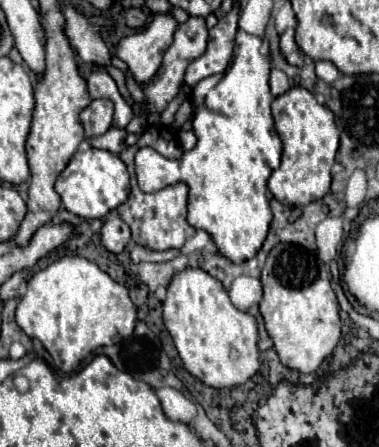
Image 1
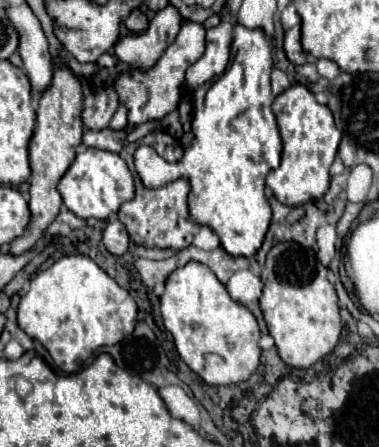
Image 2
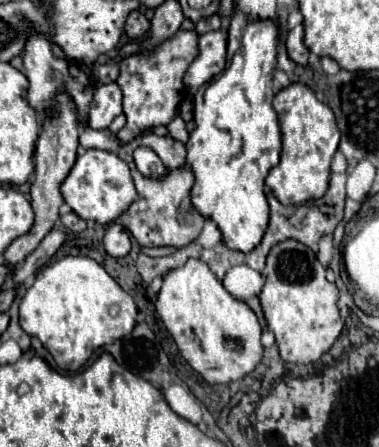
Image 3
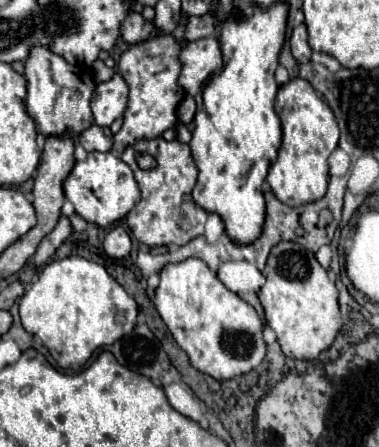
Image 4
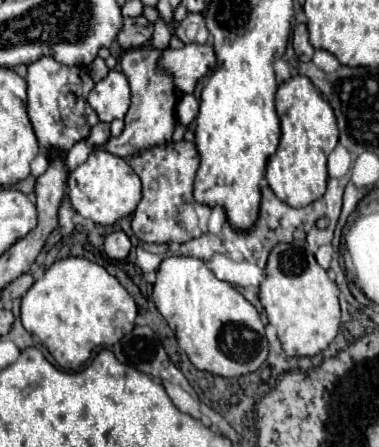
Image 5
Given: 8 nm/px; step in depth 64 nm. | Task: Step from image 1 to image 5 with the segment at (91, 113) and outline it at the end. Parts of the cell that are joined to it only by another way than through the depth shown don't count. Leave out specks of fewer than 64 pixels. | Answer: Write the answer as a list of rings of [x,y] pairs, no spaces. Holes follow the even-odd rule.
[[[110,70],[110,74],[90,92],[88,104],[96,110],[100,122],[110,124],[116,118],[124,118],[130,104],[130,88],[128,80],[124,80],[124,74]]]

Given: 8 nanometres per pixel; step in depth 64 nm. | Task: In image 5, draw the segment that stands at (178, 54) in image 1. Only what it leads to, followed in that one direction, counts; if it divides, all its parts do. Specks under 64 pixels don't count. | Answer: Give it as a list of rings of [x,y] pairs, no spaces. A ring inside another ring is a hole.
[[[152,44],[134,48],[124,52],[120,66],[124,76],[128,78],[128,84],[132,88],[132,104],[126,112],[124,118],[124,130],[120,136],[110,138],[102,148],[106,148],[108,152],[120,156],[120,158],[128,158],[136,152],[142,152],[144,148],[152,148],[156,144],[168,144],[170,136],[176,128],[176,102],[180,98],[180,92],[174,92],[176,86],[172,84],[172,76],[168,76],[168,72],[164,72],[164,68],[160,68],[158,60],[162,56],[166,48],[156,48]]]

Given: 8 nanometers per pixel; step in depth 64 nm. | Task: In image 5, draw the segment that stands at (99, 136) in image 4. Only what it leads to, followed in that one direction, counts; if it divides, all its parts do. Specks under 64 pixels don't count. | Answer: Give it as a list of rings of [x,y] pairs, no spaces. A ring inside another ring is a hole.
[[[98,122],[98,124],[90,130],[90,134],[84,138],[84,142],[88,144],[88,148],[100,148],[100,146],[104,146],[108,140],[110,140],[110,124],[106,124],[106,122]]]

